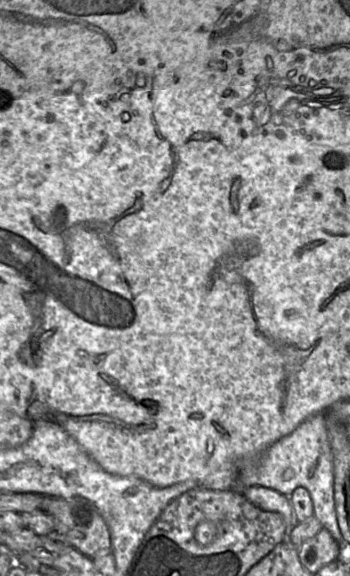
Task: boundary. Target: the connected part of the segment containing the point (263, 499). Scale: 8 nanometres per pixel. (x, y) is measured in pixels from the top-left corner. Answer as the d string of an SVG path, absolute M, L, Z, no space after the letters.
M258 485L244 489L243 494L248 501L261 510L279 513L286 523L287 534L297 524L289 497L274 489Z

